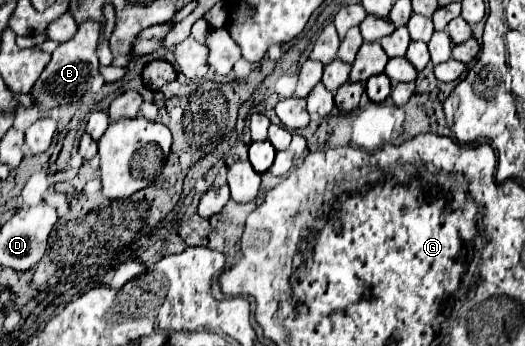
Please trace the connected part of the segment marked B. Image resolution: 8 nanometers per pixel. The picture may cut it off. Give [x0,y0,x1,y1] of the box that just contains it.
[30,25,100,109]

